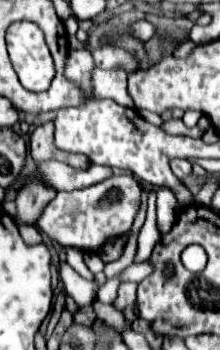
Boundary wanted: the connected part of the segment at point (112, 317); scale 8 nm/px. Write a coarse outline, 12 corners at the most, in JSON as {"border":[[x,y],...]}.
{"border":[[94,301],[94,311],[102,321],[120,329],[126,325],[114,305]]}

